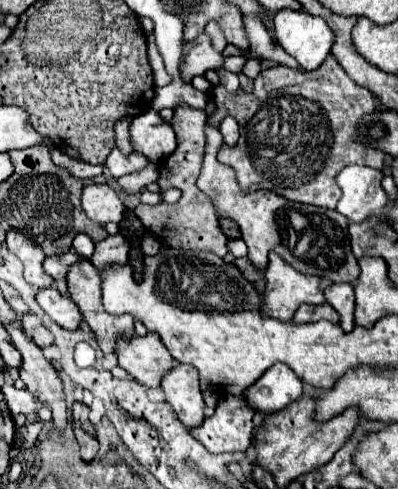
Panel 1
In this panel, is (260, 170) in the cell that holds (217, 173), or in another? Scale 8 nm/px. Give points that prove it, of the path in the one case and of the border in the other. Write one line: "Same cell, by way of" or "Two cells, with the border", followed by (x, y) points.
Two cells, with the border (223, 145), (218, 152), (217, 159), (234, 170), (238, 186), (246, 194), (266, 189), (272, 190), (274, 194), (279, 194), (287, 200)

